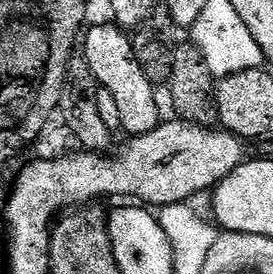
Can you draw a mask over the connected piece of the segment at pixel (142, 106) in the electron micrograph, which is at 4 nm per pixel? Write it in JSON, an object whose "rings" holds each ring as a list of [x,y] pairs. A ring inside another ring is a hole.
{"rings":[[[116,23],[109,25],[90,24],[83,33],[83,56],[95,75],[98,86],[111,95],[115,95],[115,103],[119,107],[119,123],[121,129],[129,135],[155,131],[155,127],[163,120],[161,109],[157,106],[158,90],[143,75],[143,67],[135,59],[133,38]]]}

